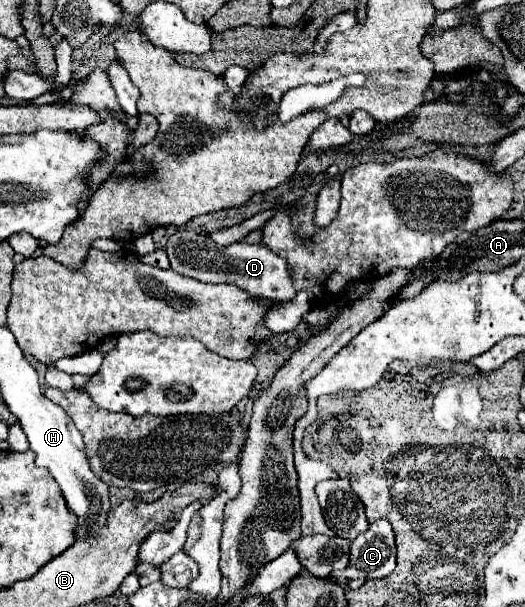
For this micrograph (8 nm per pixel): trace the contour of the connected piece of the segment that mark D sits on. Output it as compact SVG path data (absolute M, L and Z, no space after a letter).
M180 230L168 238L166 254L174 272L188 278L196 278L200 282L230 282L238 288L246 288L246 292L252 292L254 296L264 296L276 302L288 302L296 296L294 280L286 258L274 254L266 246L252 246L246 242L220 246L206 234Z

